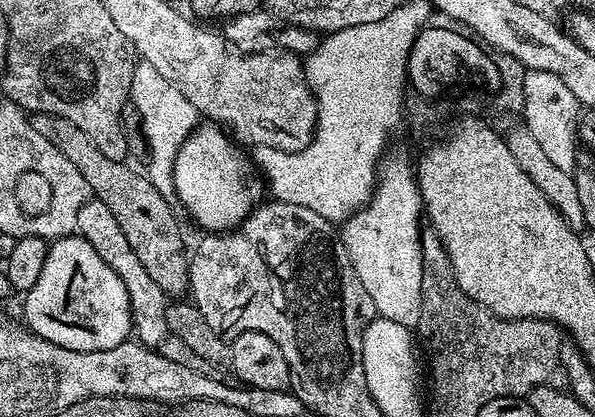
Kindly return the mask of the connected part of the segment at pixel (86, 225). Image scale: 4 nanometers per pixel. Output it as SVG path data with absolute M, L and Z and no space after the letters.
M91 196L81 206L81 212L77 212L75 229L78 237L89 240L89 244L93 244L97 256L101 256L101 260L105 260L105 264L109 264L109 268L117 272L121 284L125 284L134 337L144 346L157 348L168 334L165 312L169 305L169 296L164 290L157 288L156 282L149 277L149 272L145 272L141 260L137 260L137 252L129 248L129 240L125 240L125 232L121 232L121 224L117 224L117 216L113 216L113 212L109 212L108 206L101 204L99 198Z

